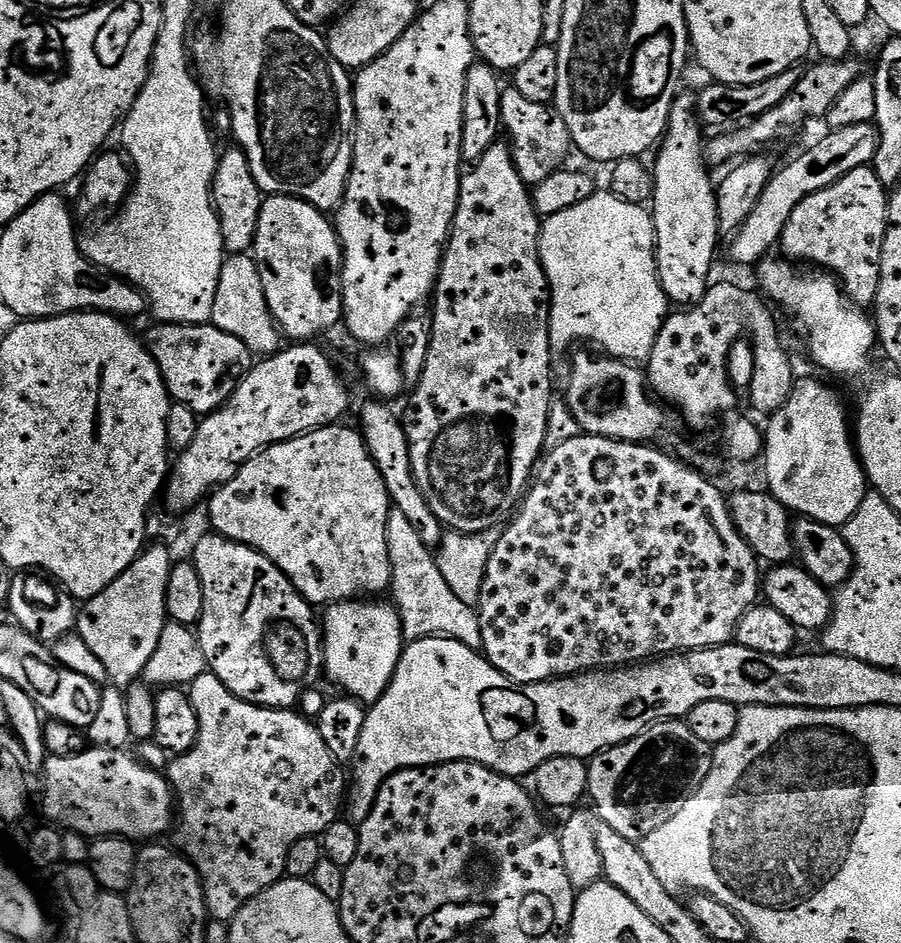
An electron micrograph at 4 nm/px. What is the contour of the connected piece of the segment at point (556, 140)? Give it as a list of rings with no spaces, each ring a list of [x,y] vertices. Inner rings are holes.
[[[515,86],[505,87],[504,97],[502,98],[502,118],[504,119],[503,127],[512,134],[510,139],[510,147],[513,156],[516,159],[516,168],[520,171],[526,184],[535,186],[543,182],[546,178],[550,178],[550,174],[559,172],[561,168],[569,163],[568,155],[574,152],[572,143],[572,135],[570,134],[570,126],[566,124],[566,118],[555,107],[539,104],[538,102],[530,102],[530,98],[526,98],[526,94],[522,94]]]

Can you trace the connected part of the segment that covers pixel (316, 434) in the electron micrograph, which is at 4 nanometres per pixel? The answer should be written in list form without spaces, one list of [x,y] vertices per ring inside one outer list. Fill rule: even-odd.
[[[344,426],[319,428],[306,433],[304,436],[295,436],[294,439],[281,444],[270,445],[267,450],[255,456],[253,460],[249,460],[241,468],[240,473],[230,483],[225,484],[222,489],[229,518],[249,536],[245,537],[253,545],[264,550],[271,550],[277,557],[285,556],[296,568],[309,568],[320,579],[321,586],[333,596],[331,599],[336,602],[360,598],[365,594],[384,594],[380,592],[386,591],[391,586],[392,576],[394,577],[394,552],[390,547],[390,520],[388,524],[388,515],[394,512],[393,498],[388,491],[387,482],[385,482],[371,450],[365,443],[365,437],[357,429],[356,433],[352,428],[340,427]]]

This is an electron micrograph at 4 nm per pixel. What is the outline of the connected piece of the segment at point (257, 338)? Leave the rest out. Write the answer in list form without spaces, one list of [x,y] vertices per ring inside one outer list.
[[[240,254],[231,257],[225,265],[225,275],[222,281],[222,291],[218,315],[214,323],[216,327],[231,333],[243,345],[244,343],[260,353],[269,356],[279,351],[280,336],[268,306],[267,284],[262,282],[262,272],[255,260]]]

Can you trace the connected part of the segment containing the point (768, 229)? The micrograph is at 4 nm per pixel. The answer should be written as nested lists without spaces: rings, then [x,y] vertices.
[[[875,123],[846,126],[825,133],[817,144],[810,145],[785,168],[777,167],[772,173],[772,180],[762,190],[753,213],[735,233],[732,256],[738,263],[759,265],[771,253],[768,251],[779,245],[780,236],[786,230],[786,222],[790,222],[790,214],[794,214],[794,206],[798,206],[798,202],[838,182],[843,176],[850,174],[850,170],[867,168],[875,161],[880,146],[880,130]]]

